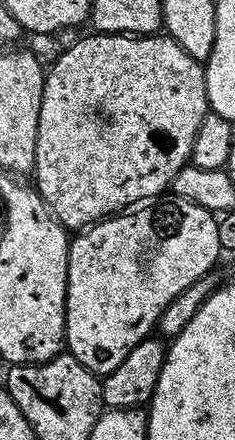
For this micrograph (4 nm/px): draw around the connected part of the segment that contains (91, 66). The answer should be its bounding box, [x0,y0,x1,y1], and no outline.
[32,32,208,231]

